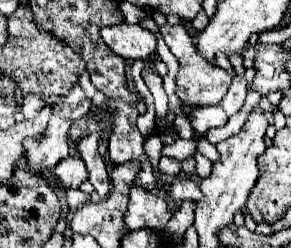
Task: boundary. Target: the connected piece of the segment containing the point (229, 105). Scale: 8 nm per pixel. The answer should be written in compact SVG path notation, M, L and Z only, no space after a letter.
M233 77L233 83L227 91L227 95L221 101L221 107L225 109L225 113L231 117L235 113L239 113L239 109L245 103L245 95L247 95L247 83L243 77Z

